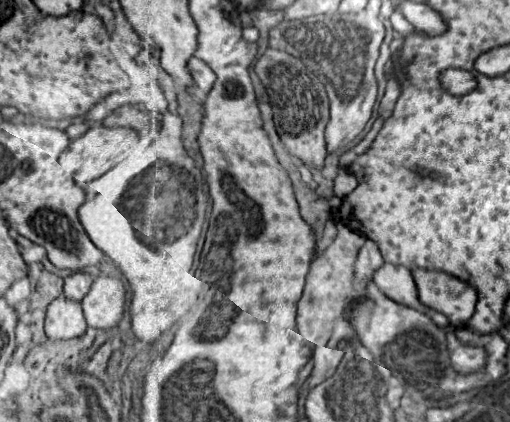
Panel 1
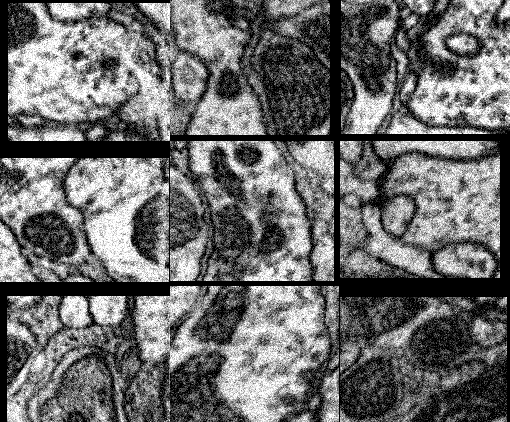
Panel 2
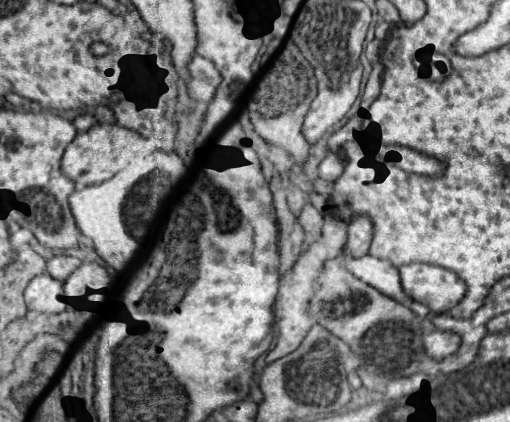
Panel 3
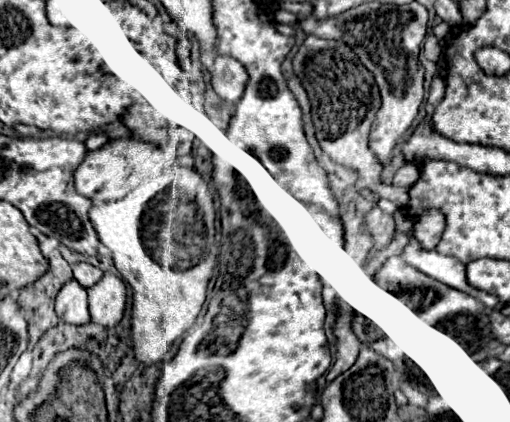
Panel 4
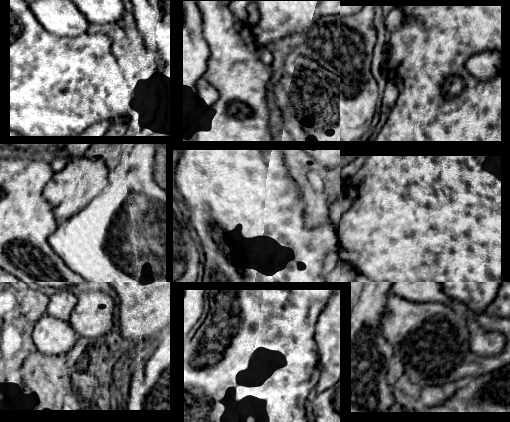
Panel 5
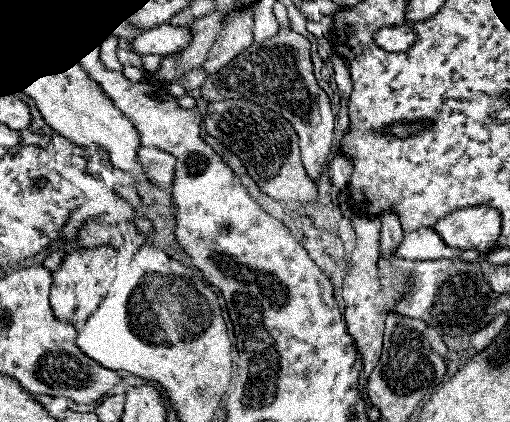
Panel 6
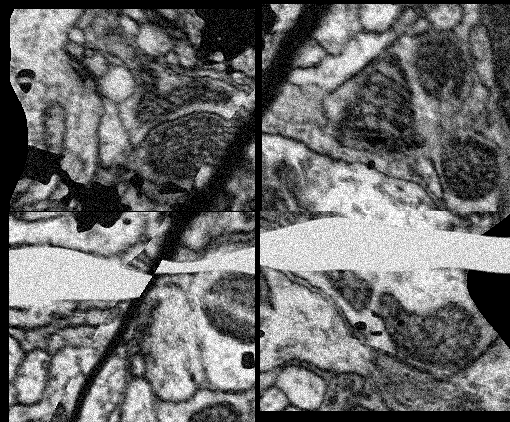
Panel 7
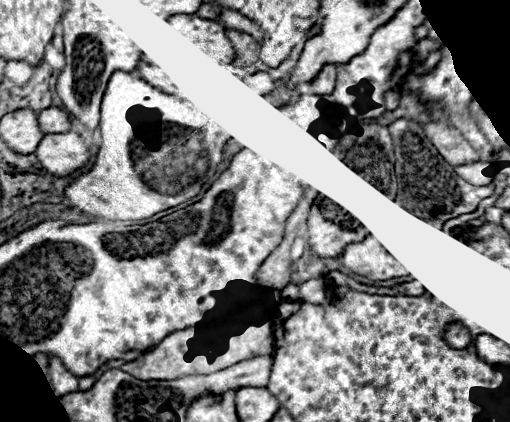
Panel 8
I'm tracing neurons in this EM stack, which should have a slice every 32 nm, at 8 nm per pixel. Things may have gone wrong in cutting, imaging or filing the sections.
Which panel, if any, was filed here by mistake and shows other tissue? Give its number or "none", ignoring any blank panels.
none

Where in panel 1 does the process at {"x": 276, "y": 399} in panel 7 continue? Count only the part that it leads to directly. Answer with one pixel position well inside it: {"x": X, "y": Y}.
{"x": 77, "y": 285}

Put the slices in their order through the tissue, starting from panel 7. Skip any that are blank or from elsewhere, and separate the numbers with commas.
7, 2, 4, 3, 6, 1, 8, 5

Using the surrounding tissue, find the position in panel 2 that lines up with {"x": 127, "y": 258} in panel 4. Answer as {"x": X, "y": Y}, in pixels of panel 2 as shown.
{"x": 120, "y": 264}

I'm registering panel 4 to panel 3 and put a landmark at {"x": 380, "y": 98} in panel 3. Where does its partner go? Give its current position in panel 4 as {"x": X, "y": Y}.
{"x": 446, "y": 98}

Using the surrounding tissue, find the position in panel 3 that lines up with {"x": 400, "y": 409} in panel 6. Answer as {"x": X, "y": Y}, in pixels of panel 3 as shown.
{"x": 290, "y": 412}

